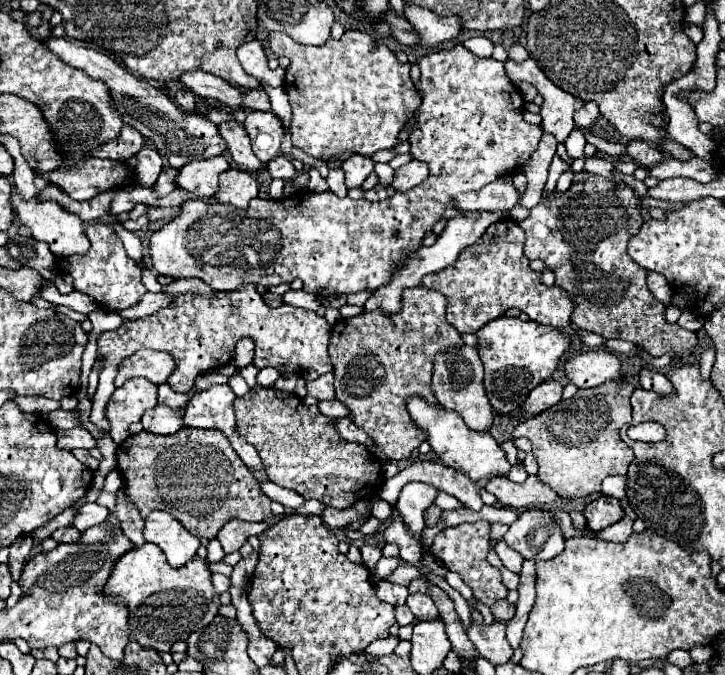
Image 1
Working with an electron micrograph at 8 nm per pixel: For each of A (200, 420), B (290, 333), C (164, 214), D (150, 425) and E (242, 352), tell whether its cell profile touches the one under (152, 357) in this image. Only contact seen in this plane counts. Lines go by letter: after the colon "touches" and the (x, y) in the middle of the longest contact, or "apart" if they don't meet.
A: apart
B: touches (149, 348)
C: apart
D: apart
E: apart

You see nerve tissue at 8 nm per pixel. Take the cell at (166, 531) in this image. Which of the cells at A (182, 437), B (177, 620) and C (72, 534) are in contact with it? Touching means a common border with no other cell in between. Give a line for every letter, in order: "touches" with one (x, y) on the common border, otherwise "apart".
A: touches (177, 520)
B: touches (166, 558)
C: apart

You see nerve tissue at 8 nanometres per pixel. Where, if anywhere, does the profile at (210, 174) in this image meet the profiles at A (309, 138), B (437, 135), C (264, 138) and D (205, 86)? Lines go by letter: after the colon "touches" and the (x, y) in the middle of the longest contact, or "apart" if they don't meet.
A: apart
B: touches (204, 200)
C: apart
D: apart

